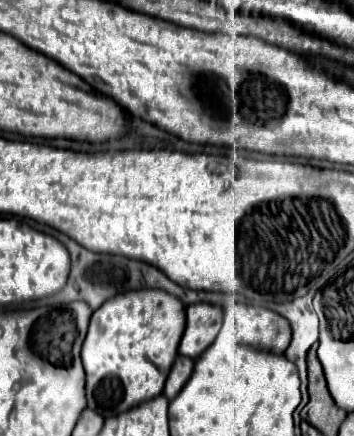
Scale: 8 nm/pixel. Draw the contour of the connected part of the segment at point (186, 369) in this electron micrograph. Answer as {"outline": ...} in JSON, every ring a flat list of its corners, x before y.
{"outline":[[178,356,170,374,168,374,168,380,166,380,166,386,164,386,164,394,168,400,172,400,180,390,182,386,186,384,186,380,190,378,194,370,194,358,188,358,188,356]]}

